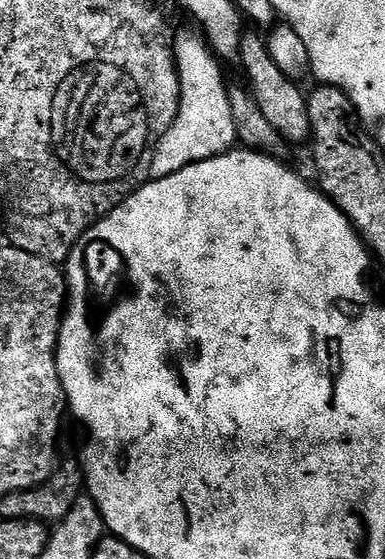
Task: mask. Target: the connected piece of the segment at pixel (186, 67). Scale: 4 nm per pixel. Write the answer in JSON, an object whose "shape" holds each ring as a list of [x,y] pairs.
{"shape":[[[189,32],[176,33],[173,45],[173,59],[177,61],[177,73],[181,83],[182,98],[179,102],[179,110],[175,122],[163,134],[159,146],[153,155],[151,162],[150,177],[162,180],[179,170],[183,170],[188,164],[198,164],[201,160],[210,160],[212,156],[223,156],[238,143],[235,122],[229,105],[229,88],[221,77],[218,59],[211,53],[209,46],[202,40],[200,35],[192,36]]]}

